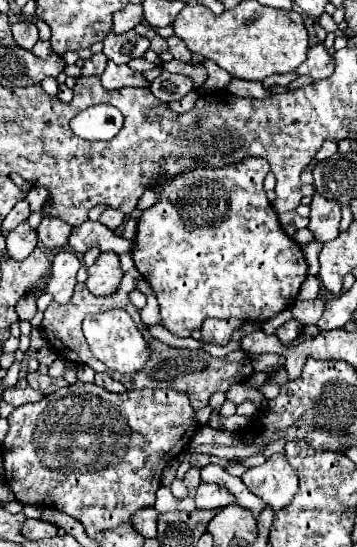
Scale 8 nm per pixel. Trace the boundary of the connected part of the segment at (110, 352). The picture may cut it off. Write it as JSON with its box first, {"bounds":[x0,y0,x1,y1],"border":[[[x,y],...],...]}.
{"bounds":[82,309,148,373],"border":[[[112,309],[104,313],[88,315],[82,321],[82,329],[94,357],[100,359],[108,369],[118,371],[118,373],[134,373],[144,367],[144,361],[148,359],[148,345],[134,320],[123,309]]]}

